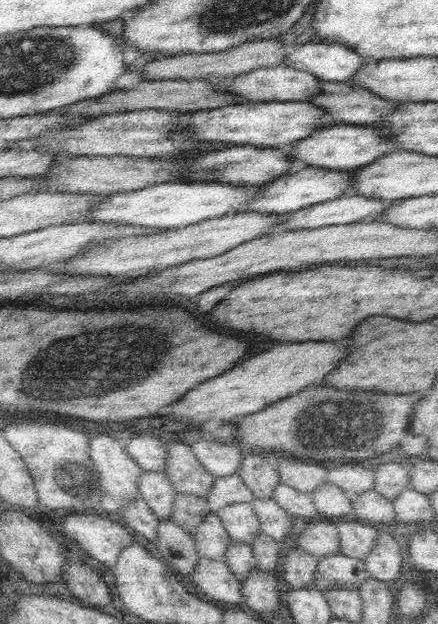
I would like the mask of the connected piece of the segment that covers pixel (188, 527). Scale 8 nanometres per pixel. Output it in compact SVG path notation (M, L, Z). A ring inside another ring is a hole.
M176 493L172 502L170 520L187 533L194 534L208 511L210 508L205 498L199 495Z

